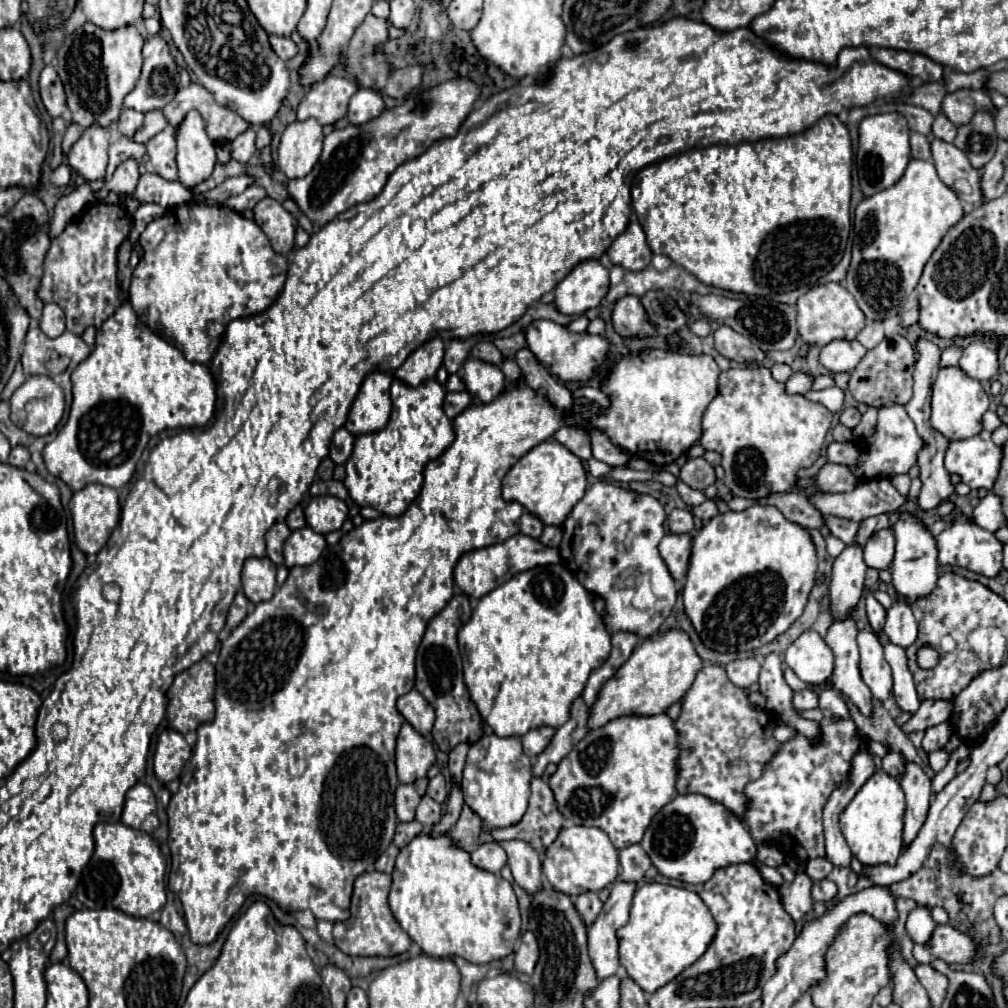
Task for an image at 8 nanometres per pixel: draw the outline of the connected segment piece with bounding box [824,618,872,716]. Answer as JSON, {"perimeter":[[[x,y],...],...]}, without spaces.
{"perimeter":[[[854,618],[836,620],[830,624],[826,632],[826,644],[834,652],[834,672],[830,682],[848,698],[852,700],[862,714],[872,712],[872,694],[870,688],[864,684],[858,668],[858,646],[856,646],[858,626]]]}

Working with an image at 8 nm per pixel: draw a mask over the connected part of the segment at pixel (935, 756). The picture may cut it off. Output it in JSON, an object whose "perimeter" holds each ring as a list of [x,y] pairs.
{"perimeter":[[[938,750],[938,752],[932,752],[930,754],[930,768],[934,770],[934,772],[940,772],[944,766],[946,766],[946,762],[948,762],[948,752],[944,752],[944,750]]]}

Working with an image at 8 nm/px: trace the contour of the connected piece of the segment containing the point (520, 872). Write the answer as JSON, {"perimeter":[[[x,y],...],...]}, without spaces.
{"perimeter":[[[506,840],[500,846],[508,854],[508,866],[514,880],[530,894],[538,892],[542,886],[542,860],[540,854],[522,840]]]}

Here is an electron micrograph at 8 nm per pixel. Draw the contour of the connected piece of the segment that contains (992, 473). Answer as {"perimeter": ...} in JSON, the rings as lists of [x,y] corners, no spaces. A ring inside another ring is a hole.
{"perimeter":[[[982,430],[968,440],[950,442],[946,452],[946,468],[952,474],[960,474],[962,482],[970,488],[992,488],[1000,470],[1002,448],[990,438],[990,432]]]}

